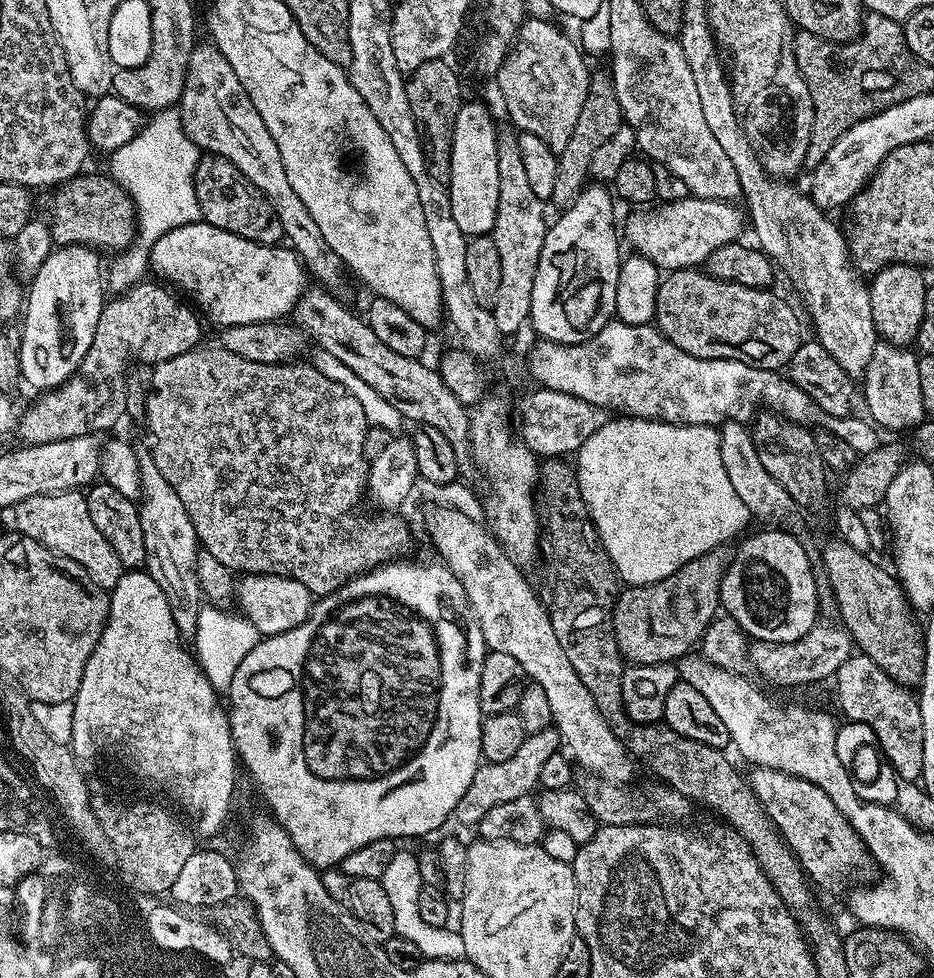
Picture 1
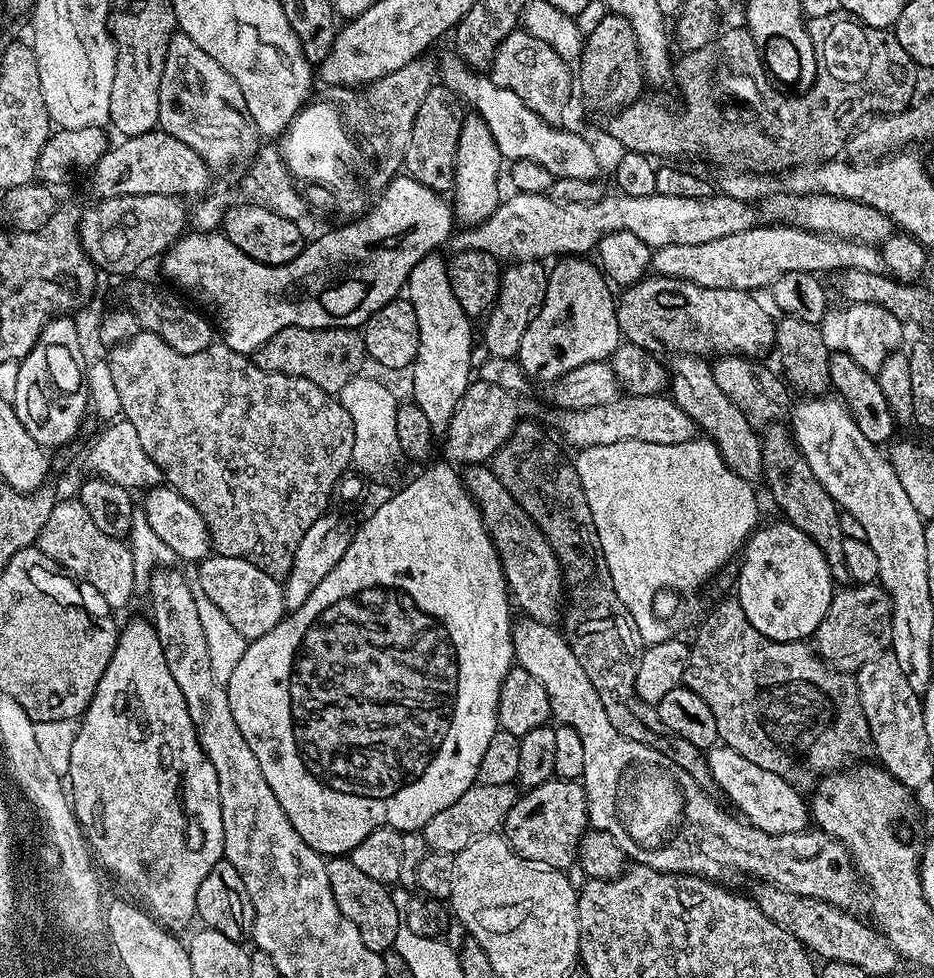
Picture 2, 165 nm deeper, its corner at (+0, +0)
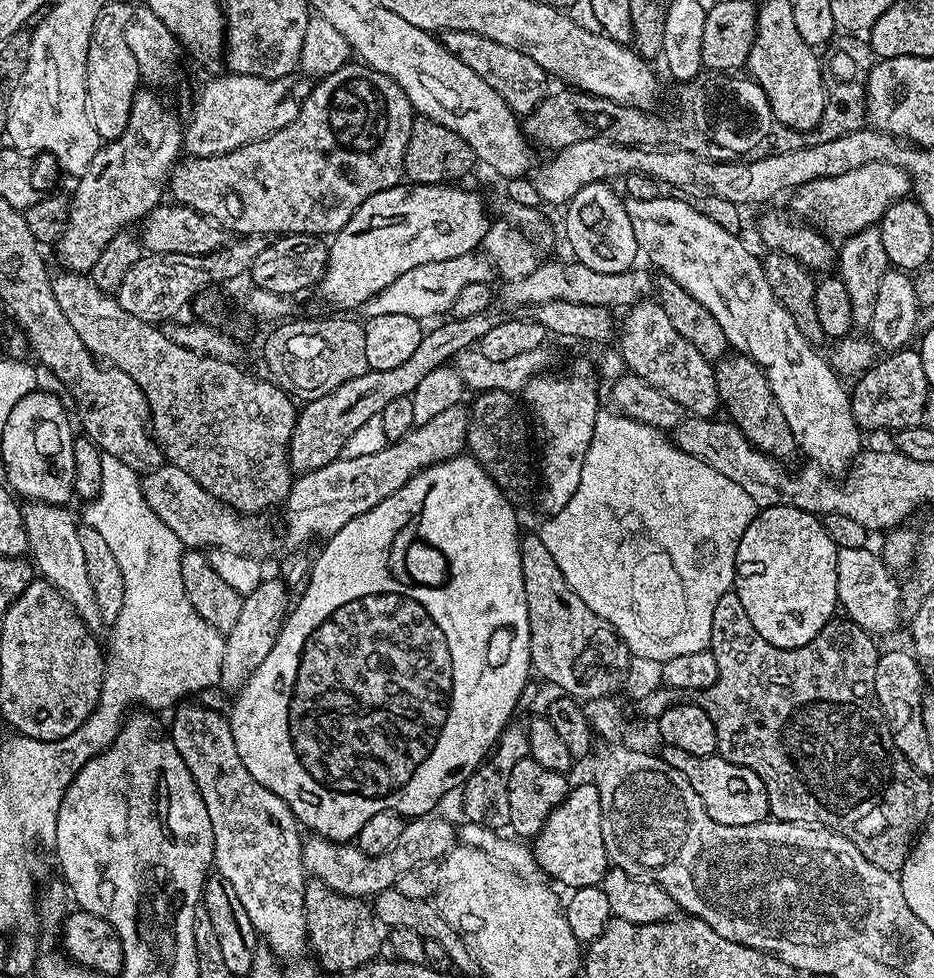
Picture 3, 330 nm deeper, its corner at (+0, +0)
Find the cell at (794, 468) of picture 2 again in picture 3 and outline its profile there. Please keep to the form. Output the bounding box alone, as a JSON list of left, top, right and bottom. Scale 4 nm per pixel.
[714,354,797,462]

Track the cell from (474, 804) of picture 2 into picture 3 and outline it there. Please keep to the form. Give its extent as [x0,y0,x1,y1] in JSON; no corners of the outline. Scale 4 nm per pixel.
[302,814,458,898]

